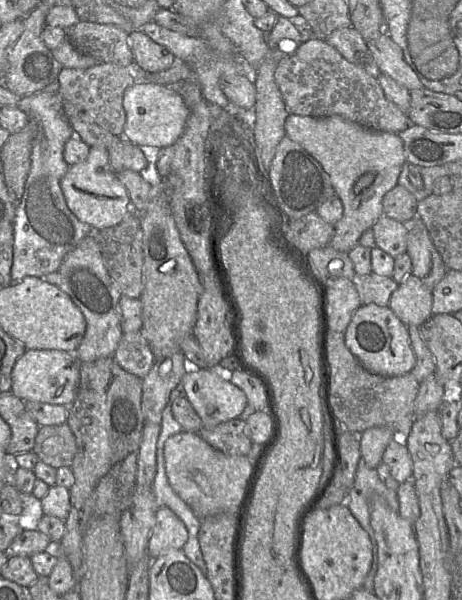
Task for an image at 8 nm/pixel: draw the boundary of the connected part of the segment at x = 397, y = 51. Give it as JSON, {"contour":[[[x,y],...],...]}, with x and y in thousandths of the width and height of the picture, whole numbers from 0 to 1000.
{"contour":[[[829,53],[812,67],[794,67],[794,78],[825,122],[853,132],[881,150],[918,147],[905,127],[874,98],[870,82]]]}

